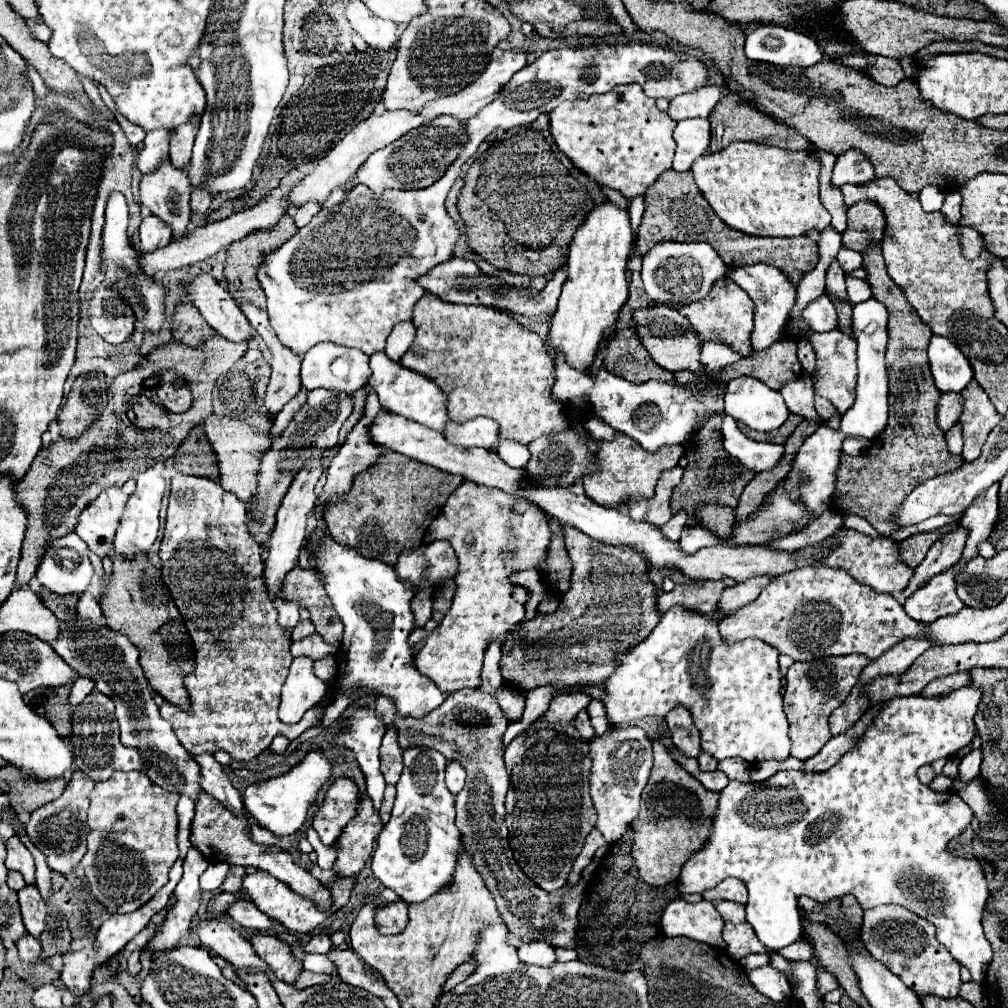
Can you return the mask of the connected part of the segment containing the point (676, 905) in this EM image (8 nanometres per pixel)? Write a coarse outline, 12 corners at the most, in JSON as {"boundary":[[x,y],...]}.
{"boundary":[[676,898],[662,912],[666,936],[724,948],[722,916],[708,900]]}

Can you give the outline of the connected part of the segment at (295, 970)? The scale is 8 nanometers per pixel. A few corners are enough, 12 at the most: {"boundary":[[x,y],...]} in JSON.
{"boundary":[[274,934],[250,942],[280,980],[294,984],[302,972],[290,944]]}

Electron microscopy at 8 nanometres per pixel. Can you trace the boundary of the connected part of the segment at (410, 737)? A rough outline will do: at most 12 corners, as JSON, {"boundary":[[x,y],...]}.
{"boundary":[[502,642],[402,748],[462,762],[456,826],[510,934],[576,950],[586,880],[544,892],[504,824]]}

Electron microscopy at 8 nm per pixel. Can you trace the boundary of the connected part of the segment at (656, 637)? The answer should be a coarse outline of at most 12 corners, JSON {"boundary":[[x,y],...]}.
{"boundary":[[672,606],[606,682],[610,724],[692,712],[716,760],[792,754],[778,650]]}

